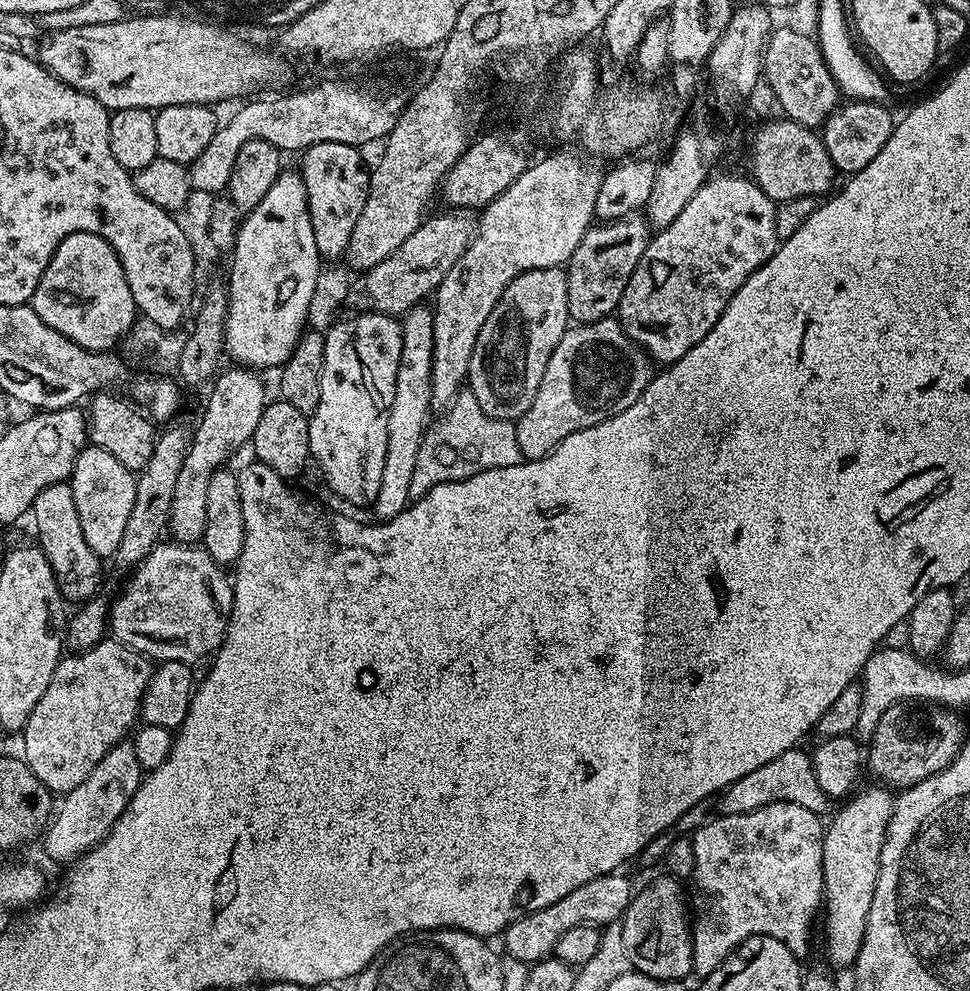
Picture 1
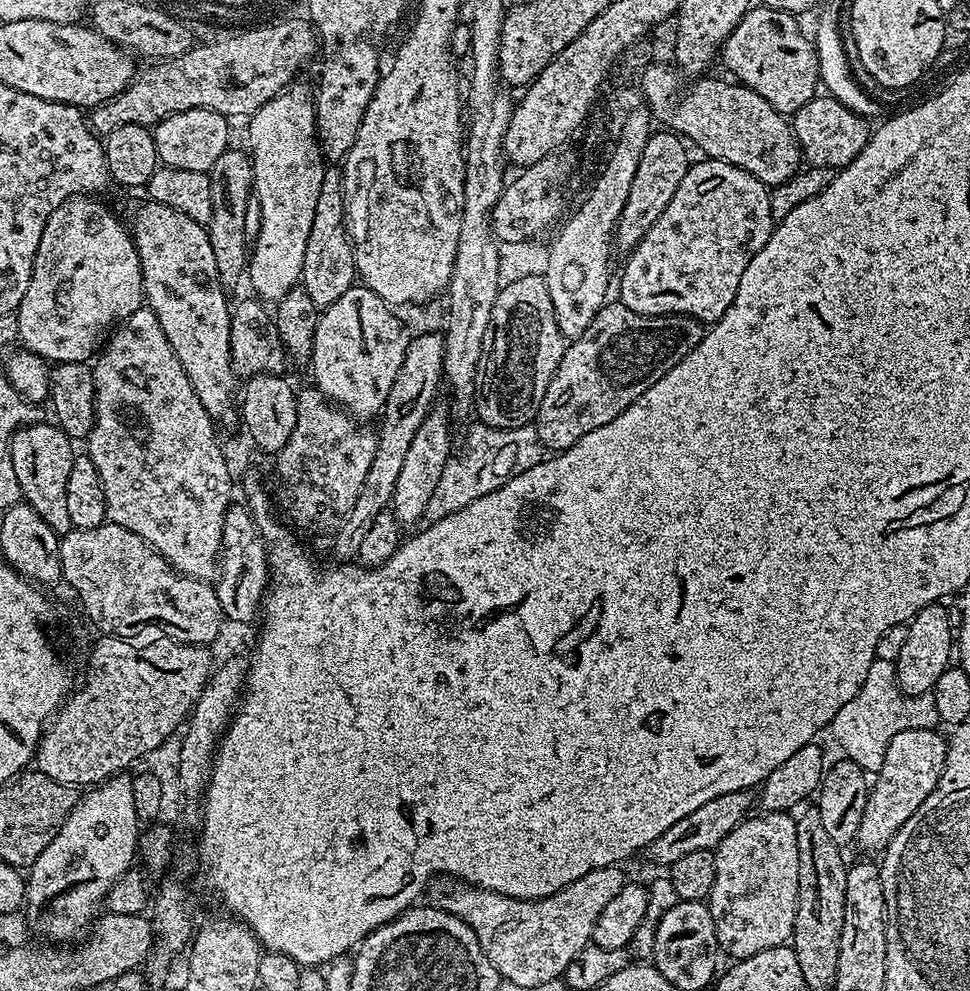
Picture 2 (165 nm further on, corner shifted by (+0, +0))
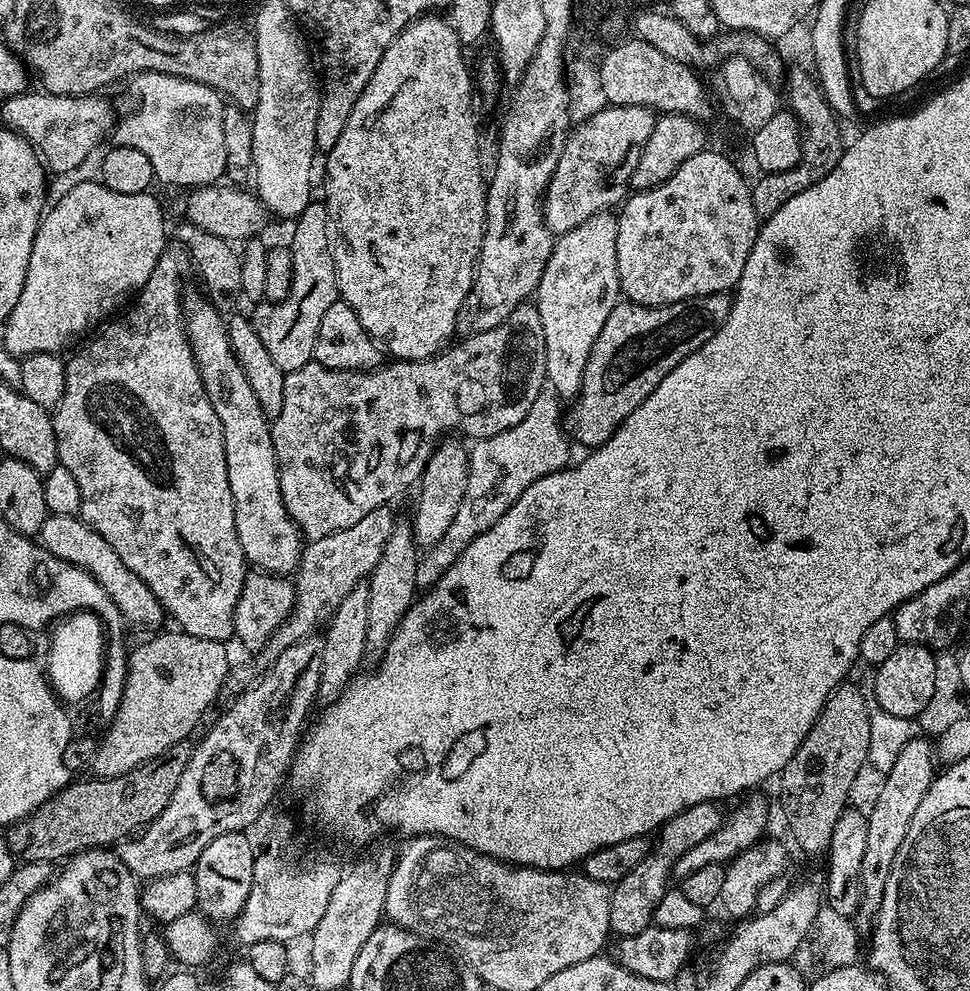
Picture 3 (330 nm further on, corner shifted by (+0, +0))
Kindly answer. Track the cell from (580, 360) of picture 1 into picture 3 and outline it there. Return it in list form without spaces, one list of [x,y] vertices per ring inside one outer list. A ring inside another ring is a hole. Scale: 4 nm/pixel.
[[[727,292],[691,296],[673,304],[660,304],[651,308],[648,304],[633,304],[624,298],[610,310],[602,334],[590,350],[582,386],[566,412],[566,428],[571,439],[585,444],[585,449],[600,448],[646,402],[646,398],[698,346],[710,342],[714,334],[726,322],[732,309],[733,297]]]

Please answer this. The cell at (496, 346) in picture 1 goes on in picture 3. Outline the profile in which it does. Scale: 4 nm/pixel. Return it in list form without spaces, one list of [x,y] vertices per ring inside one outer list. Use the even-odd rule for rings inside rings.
[[[535,303],[518,305],[494,330],[465,336],[459,342],[427,360],[396,360],[367,372],[347,372],[313,362],[285,375],[282,410],[270,427],[282,502],[308,540],[326,538],[326,534],[362,522],[366,514],[391,505],[395,496],[413,487],[432,457],[432,436],[465,432],[473,441],[485,440],[518,426],[530,414],[534,398],[546,386],[546,334],[542,334]]]

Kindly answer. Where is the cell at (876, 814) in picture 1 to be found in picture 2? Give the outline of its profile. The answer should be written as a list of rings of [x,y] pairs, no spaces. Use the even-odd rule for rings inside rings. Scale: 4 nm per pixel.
[[[936,728],[902,730],[890,739],[882,768],[871,781],[866,811],[862,814],[862,826],[858,828],[855,838],[855,843],[860,844],[864,854],[883,853],[898,830],[902,830],[902,826],[914,814],[914,810],[918,810],[934,786],[938,786],[938,778],[942,778],[948,753],[947,739],[938,733]]]

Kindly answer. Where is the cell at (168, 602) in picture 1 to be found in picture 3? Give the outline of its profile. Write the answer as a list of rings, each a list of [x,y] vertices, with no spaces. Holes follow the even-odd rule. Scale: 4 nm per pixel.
[[[48,515],[46,522],[42,522],[42,530],[38,533],[38,543],[50,550],[50,554],[86,570],[86,574],[90,574],[94,582],[98,582],[98,586],[106,590],[106,594],[112,599],[114,606],[118,606],[125,621],[129,620],[140,628],[159,629],[159,624],[166,620],[164,608],[160,605],[160,600],[154,598],[150,586],[146,586],[146,582],[142,582],[142,578],[134,574],[134,570],[125,566],[122,558],[114,554],[114,546],[110,546],[110,542],[106,542],[106,538],[102,538],[102,534],[98,534],[98,530],[91,528],[79,515]]]

